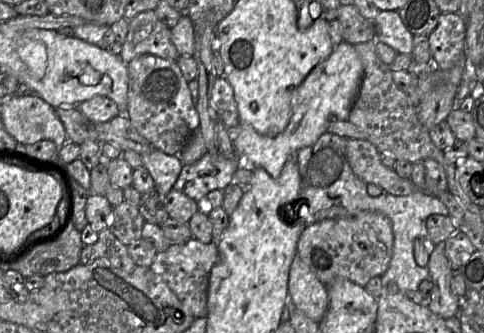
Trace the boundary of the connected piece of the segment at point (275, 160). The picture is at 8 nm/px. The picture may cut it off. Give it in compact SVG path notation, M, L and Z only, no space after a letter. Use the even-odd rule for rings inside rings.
M342 41L332 54L319 63L296 89L292 97L292 116L286 129L277 136L258 133L246 123L229 129L240 167L260 167L278 178L292 154L311 146L335 121L347 121L363 78L363 65L353 44Z

